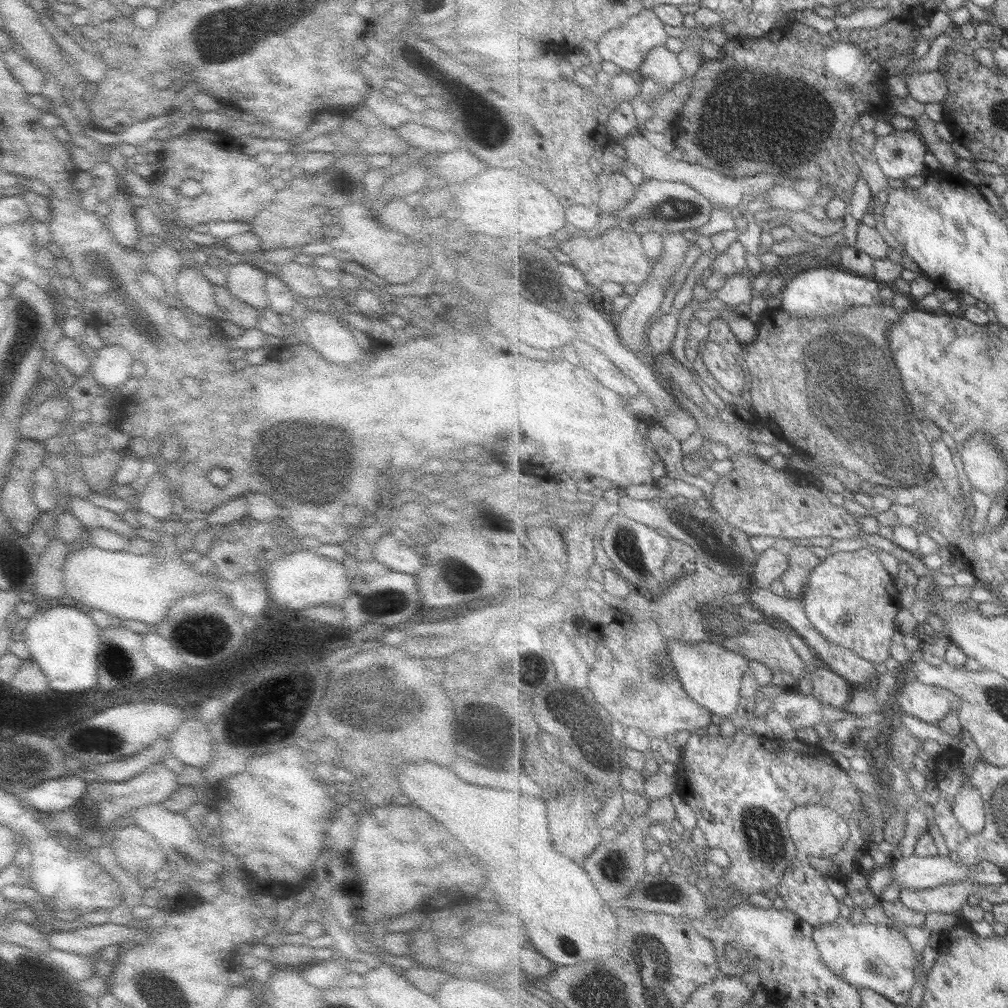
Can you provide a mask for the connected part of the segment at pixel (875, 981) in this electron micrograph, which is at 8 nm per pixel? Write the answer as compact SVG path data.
M840 918L817 927L814 939L825 964L837 976L843 976L849 984L855 985L859 992L865 989L877 991L900 1007L909 1002L911 988L916 982L913 968L917 957L903 931L867 921L851 924L848 919Z

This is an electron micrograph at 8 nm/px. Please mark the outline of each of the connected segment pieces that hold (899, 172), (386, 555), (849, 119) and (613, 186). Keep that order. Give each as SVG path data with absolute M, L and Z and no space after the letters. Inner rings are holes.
M894 130L888 135L879 135L876 140L876 159L880 164L882 171L895 180L903 180L903 178L913 178L913 176L924 174L927 171L925 166L925 156L927 156L928 145L923 136L912 130Z
M383 531L374 544L373 554L377 562L397 572L416 576L419 569L422 568L421 556L413 552L412 548L401 544L400 539L391 531Z
M893 18L877 28L843 31L835 27L833 31L821 34L815 28L797 21L797 24L792 24L786 32L771 30L763 38L752 39L744 35L738 38L730 38L728 43L723 46L725 54L720 61L705 60L697 74L691 76L690 81L692 85L689 88L689 98L684 102L684 108L681 113L682 120L673 120L673 122L668 124L671 134L673 134L673 140L675 140L675 148L669 154L677 160L684 160L691 164L703 164L703 166L707 166L711 170L717 170L717 172L721 172L725 176L733 176L733 178L757 176L759 172L773 172L773 174L787 174L787 176L791 176L791 178L799 181L818 180L821 186L828 186L835 196L850 202L855 190L854 184L862 176L861 169L857 166L852 154L854 137L851 136L851 130L853 130L855 124L859 124L859 118L864 114L870 114L873 118L876 118L881 116L881 114L889 113L889 96L891 94L881 90L879 84L883 77L887 77L885 76L883 66L893 56L913 52L913 48L917 45L916 38L914 38L915 26L914 21ZM769 54L803 54L803 56L769 56Z
M623 172L599 174L600 199L599 208L603 213L610 213L624 207L633 197L638 185L631 182L623 175Z

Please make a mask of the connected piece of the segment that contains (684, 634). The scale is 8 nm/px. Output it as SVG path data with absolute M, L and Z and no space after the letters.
M701 558L693 562L694 568L687 574L668 586L663 594L653 601L641 591L634 589L629 596L622 599L622 610L631 617L631 620L639 622L649 618L648 612L658 615L658 624L664 636L668 639L687 642L712 642L723 645L733 652L741 653L749 660L756 660L765 664L772 672L788 672L795 679L803 680L803 676L809 676L812 695L822 703L833 705L835 708L846 709L843 704L849 702L851 690L855 686L849 686L850 682L827 667L808 666L807 662L793 650L791 642L781 630L770 626L767 620L759 620L757 623L747 622L741 618L737 606L727 595L733 597L742 588L743 577L739 575L721 576L711 570L707 563Z

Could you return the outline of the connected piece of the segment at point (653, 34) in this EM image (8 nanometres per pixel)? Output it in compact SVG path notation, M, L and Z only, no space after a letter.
M645 9L639 15L632 16L623 27L607 32L598 42L598 51L602 60L613 62L622 71L635 74L647 58L649 51L657 47L664 47L669 34L665 32L665 23L657 16L654 9Z

